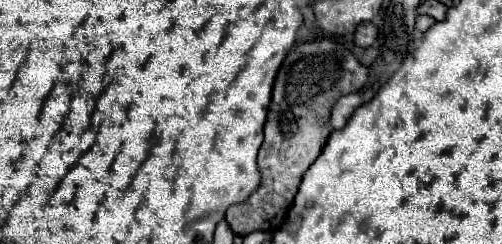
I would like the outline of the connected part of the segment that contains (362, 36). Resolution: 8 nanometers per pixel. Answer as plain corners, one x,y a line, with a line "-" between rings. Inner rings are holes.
365,22
365,24
359,24
359,26
357,26
357,32
355,32
355,44
357,44
359,48
371,46
371,44
375,42
375,38
377,38
377,28
375,28
375,24

